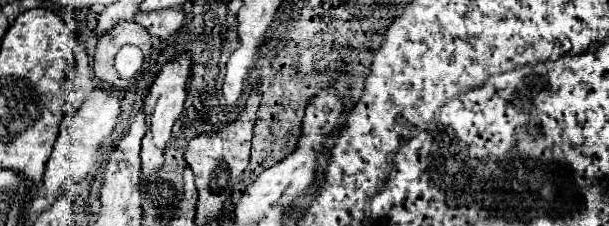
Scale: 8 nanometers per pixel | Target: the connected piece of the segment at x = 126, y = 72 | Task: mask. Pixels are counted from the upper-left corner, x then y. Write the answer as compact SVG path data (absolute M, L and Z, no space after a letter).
M124 47L116 55L116 69L122 79L132 79L140 71L142 63L144 63L142 53L136 47Z

